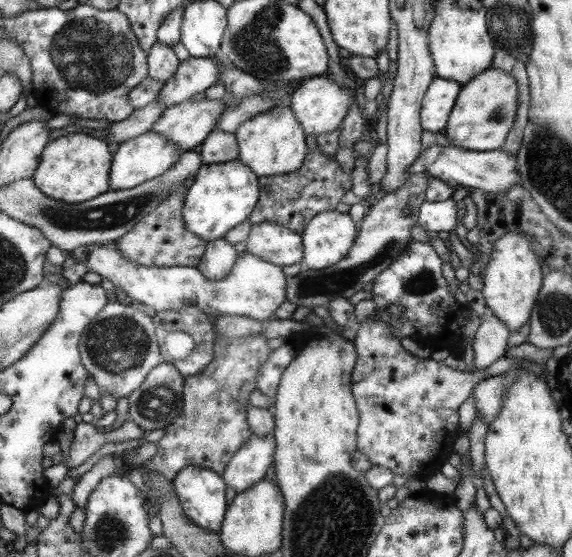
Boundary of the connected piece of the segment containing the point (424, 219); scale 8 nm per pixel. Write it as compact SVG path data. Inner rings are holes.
M452 198L446 201L428 201L425 199L419 209L418 224L426 231L450 232L456 229L458 208Z

